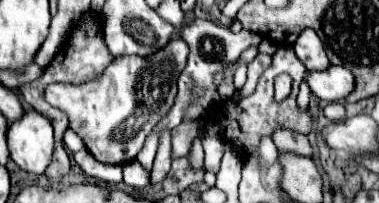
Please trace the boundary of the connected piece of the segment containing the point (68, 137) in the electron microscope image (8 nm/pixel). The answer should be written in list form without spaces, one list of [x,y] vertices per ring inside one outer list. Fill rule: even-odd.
[[[68,129],[66,133],[64,133],[64,143],[66,143],[66,147],[72,151],[72,153],[76,153],[76,151],[80,151],[80,149],[84,149],[84,143],[82,143],[82,139],[72,131],[72,129]]]

